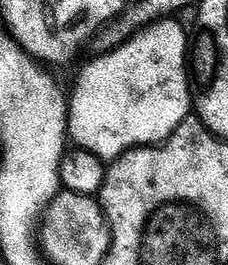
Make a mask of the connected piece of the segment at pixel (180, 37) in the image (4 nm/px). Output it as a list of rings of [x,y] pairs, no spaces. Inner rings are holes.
[[[176,19],[157,21],[122,47],[89,60],[89,65],[77,75],[76,86],[72,93],[70,89],[68,97],[67,136],[75,148],[90,151],[101,161],[111,163],[132,149],[167,141],[193,112],[194,89],[188,86],[188,33],[178,22]]]

